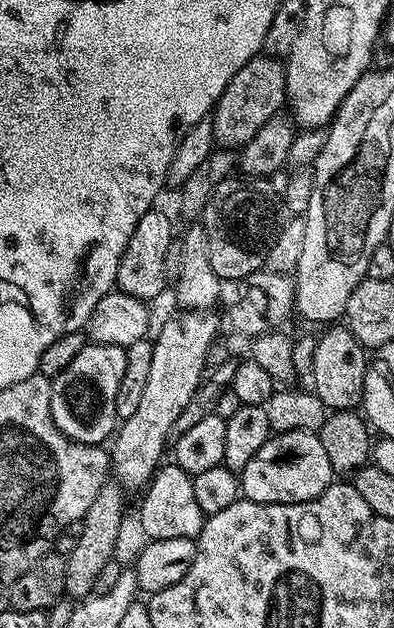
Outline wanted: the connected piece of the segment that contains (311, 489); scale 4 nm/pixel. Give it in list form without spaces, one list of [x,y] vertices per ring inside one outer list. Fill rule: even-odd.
[[[292,430],[282,434],[274,433],[263,448],[251,456],[245,470],[240,471],[241,494],[250,498],[252,502],[266,502],[267,504],[291,504],[292,502],[306,502],[315,500],[335,481],[335,471],[331,460],[327,460],[327,451],[323,449],[320,433],[312,430]]]

